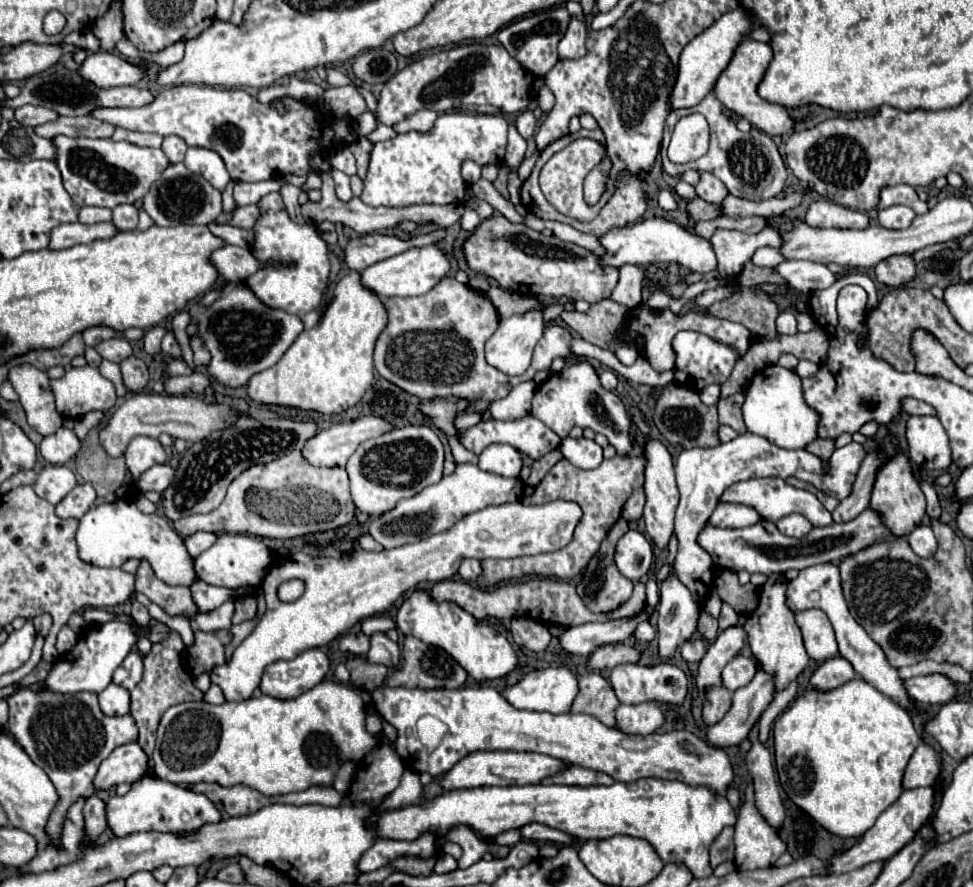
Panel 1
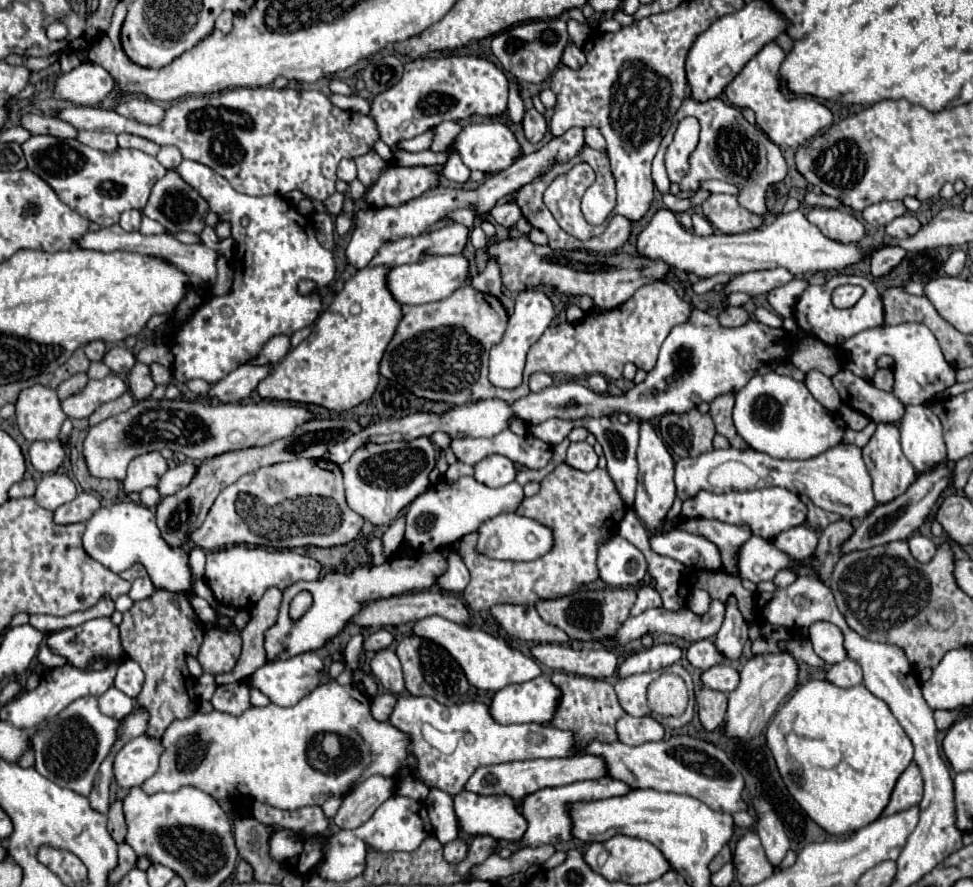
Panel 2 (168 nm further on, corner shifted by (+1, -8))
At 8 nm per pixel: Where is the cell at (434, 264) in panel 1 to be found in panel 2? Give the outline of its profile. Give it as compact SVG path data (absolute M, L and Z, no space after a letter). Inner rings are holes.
M462 254L428 256L416 264L404 264L404 266L392 268L388 274L388 288L400 304L428 304L428 302L444 300L454 290L462 288L468 282L468 272L470 272L470 262Z

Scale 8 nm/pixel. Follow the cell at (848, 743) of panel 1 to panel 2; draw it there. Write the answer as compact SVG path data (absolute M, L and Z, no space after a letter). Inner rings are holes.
M808 680L800 686L768 724L766 742L788 792L830 834L850 834L878 820L888 806L896 780L914 756L910 738L884 700L876 698L864 684L840 688L828 680Z

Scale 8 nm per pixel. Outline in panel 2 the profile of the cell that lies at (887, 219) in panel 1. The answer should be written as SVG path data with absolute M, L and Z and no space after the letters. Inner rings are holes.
M904 214L894 218L888 226L886 226L886 234L892 238L910 238L920 230L920 222L912 216L912 214Z

